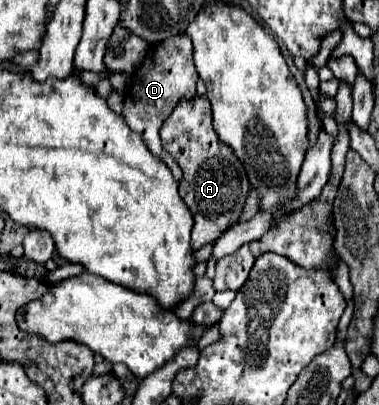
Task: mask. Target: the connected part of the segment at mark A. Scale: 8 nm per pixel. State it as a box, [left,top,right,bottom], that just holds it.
[160,96,250,250]

